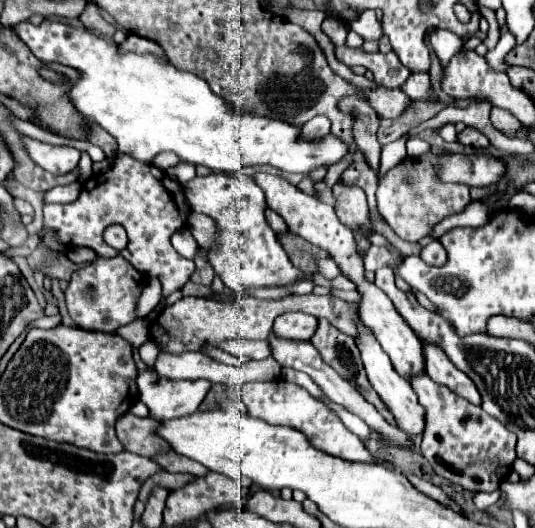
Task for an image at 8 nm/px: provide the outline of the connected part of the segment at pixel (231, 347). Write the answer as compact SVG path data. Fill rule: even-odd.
M228 341L222 343L224 351L230 351L238 357L250 357L250 359L266 359L272 357L272 347L268 341Z

